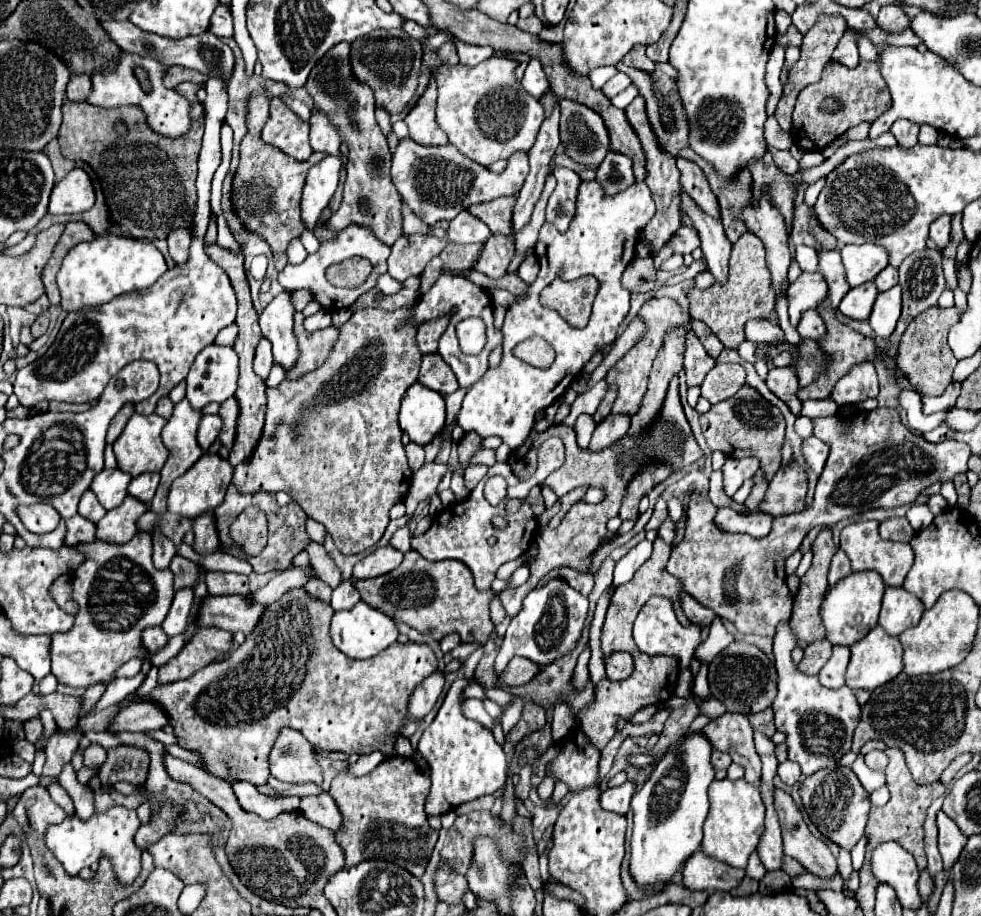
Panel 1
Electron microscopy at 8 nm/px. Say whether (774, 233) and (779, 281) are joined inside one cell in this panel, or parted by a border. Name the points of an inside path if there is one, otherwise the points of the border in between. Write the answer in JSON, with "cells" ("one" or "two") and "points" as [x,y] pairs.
{"cells":"one","points":[[777,257]]}

